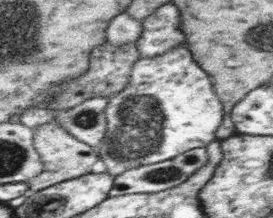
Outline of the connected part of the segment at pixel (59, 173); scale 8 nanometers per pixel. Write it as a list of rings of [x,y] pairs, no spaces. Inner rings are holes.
[[[54,120],[51,123],[42,125],[40,128],[36,128],[34,131],[33,144],[44,164],[44,169],[42,173],[28,181],[28,191],[25,195],[30,196],[41,189],[46,189],[92,172],[92,165],[96,163],[99,157],[91,145],[78,140],[77,137],[71,136]]]

